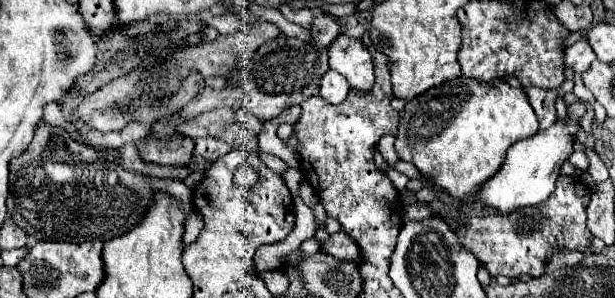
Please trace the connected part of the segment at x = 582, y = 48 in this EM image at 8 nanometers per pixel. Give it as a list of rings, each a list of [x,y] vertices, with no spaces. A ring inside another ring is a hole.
[[[580,39],[578,43],[566,47],[566,51],[564,51],[564,65],[580,75],[590,67],[590,63],[594,59],[596,59],[596,55],[586,39]]]

